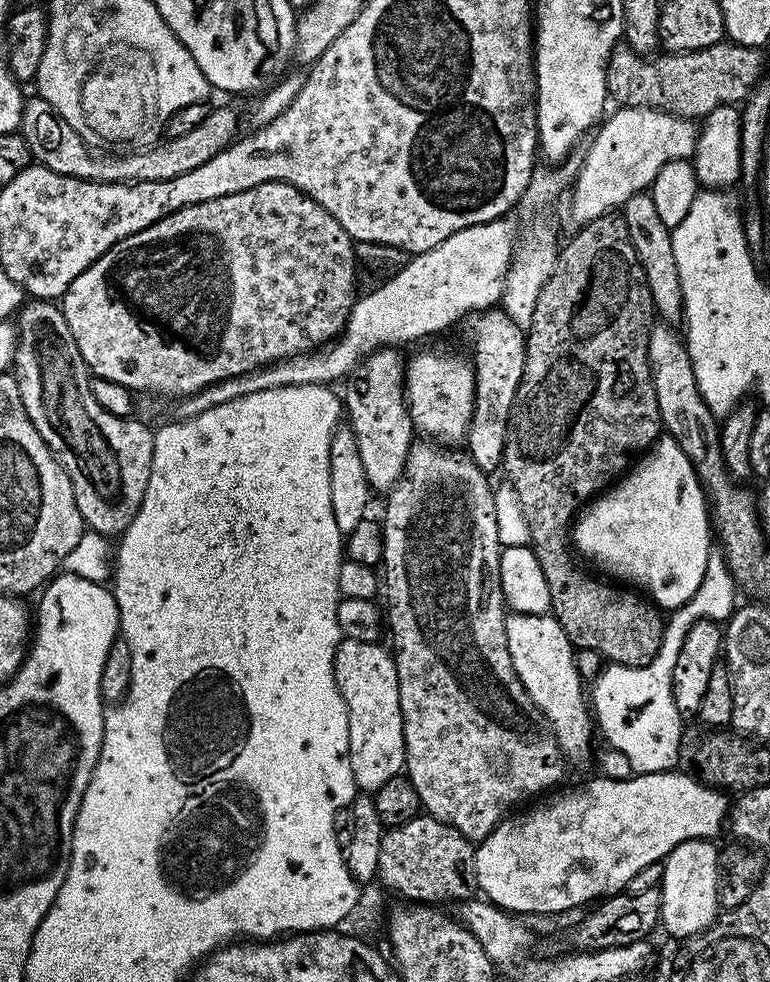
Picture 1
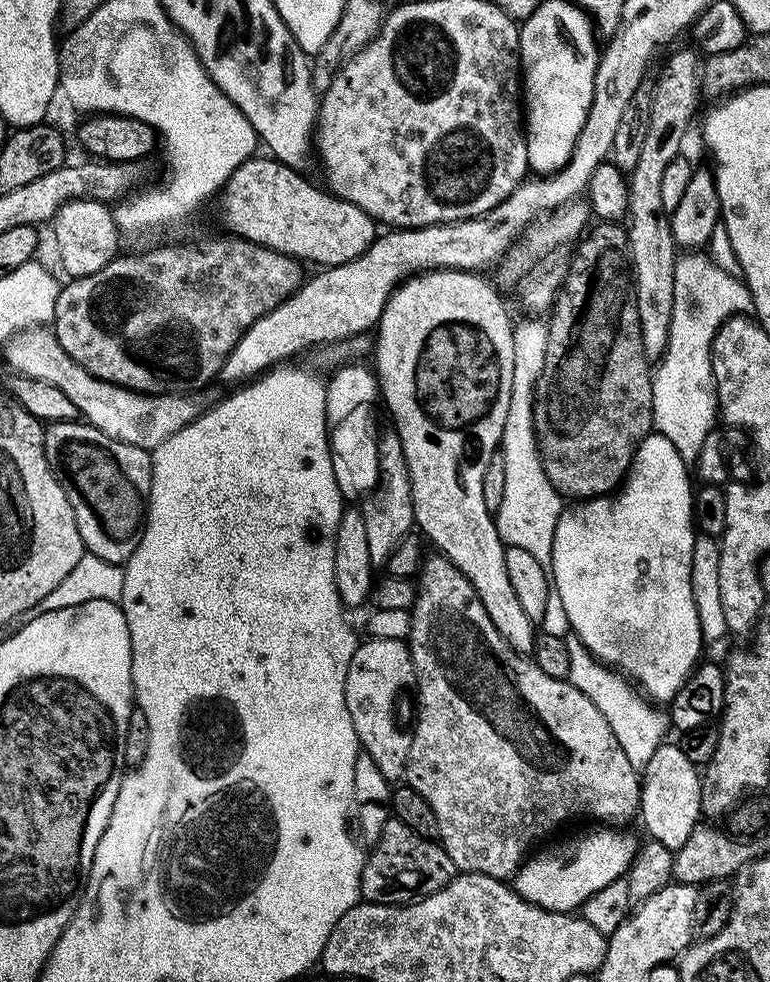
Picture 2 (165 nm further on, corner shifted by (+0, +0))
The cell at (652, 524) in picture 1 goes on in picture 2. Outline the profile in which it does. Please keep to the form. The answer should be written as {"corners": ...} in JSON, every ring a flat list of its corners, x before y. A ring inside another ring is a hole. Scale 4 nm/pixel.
{"corners":[[653,431,652,435,647,436,638,446,632,464,628,467,628,474,624,477,615,495,598,496,583,502,573,503,569,512,568,509,561,511,558,526,554,530,550,584,554,589,555,599,556,596,560,599,560,608,564,611,569,626,572,627,569,628,571,635,577,636,601,664,615,666,621,673,626,672,624,674,629,681,634,682,637,679,641,684,639,687,646,688,646,690,644,689,645,695,652,702,660,702,656,700,671,702,680,693,681,686,696,671,697,663,701,659,700,644,705,643,704,636,700,633,698,610,694,606,694,594,690,586,690,566,692,565,697,533,694,531,694,517,692,515,694,484,688,481,688,470,690,474,689,465,678,454,674,442,670,442,670,438,666,438,662,433]]}

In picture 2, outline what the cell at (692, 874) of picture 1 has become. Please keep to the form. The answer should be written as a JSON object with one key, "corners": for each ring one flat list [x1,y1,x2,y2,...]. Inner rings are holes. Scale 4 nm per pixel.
{"corners":[[665,742,654,750,650,762,642,769,640,782,640,811,639,819,644,819,644,828,647,835,653,840,662,842,662,846,677,849,690,838,690,830,701,823,700,811,700,781,701,773,697,765,686,758,680,749,679,743]]}

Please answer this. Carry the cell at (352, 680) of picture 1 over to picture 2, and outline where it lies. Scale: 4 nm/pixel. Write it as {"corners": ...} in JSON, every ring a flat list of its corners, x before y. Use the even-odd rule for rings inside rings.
{"corners":[[371,638,357,643,354,654,350,658,350,666,346,670,346,710,350,710,350,722,354,722,354,734,358,738,360,747,374,763,378,770,389,782,404,780,404,771,410,762,412,751,410,750,411,735,396,725,396,699,404,687,413,683,416,671,410,658,410,650,403,640,373,640]]}

